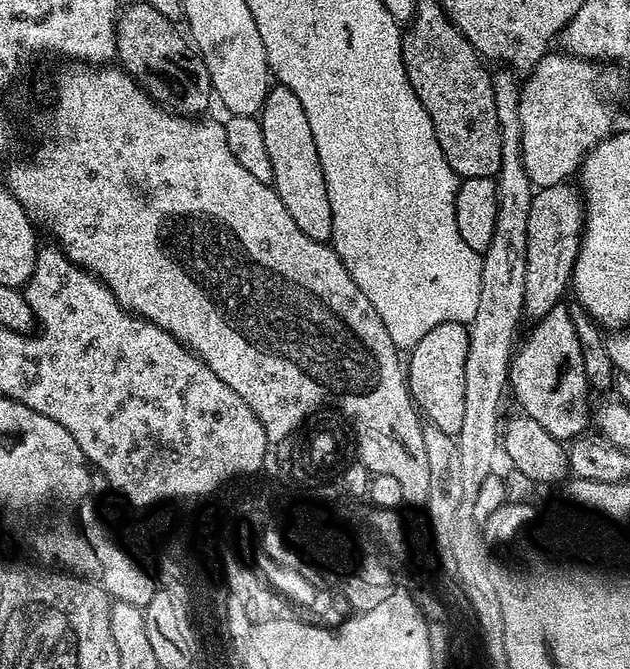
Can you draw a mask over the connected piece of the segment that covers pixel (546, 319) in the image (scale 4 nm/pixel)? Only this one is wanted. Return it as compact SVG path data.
M558 303L546 313L544 316L539 317L535 321L536 324L532 328L532 333L525 338L524 341L519 341L518 347L514 352L514 371L510 376L510 388L516 391L516 400L520 403L519 411L525 416L529 416L534 422L538 422L538 426L542 426L542 430L546 430L549 434L553 436L555 440L561 442L571 442L587 433L588 428L588 395L590 395L590 389L588 387L588 379L584 373L584 367L582 366L582 350L580 349L580 343L578 342L578 336L576 334L576 323L574 321L574 316L564 309L565 305L563 303Z

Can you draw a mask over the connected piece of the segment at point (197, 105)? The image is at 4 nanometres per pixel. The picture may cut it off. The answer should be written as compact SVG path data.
M147 2L132 4L116 17L116 56L124 71L133 78L152 75L160 84L180 87L184 101L178 107L179 115L196 118L208 103L213 103L212 83L203 60L190 51L189 41L185 37L184 41L176 28L179 27L173 21L162 18Z

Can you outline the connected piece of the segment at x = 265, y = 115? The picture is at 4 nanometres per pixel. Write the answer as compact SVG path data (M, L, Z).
M272 86L268 89L268 97L264 107L258 113L262 126L262 138L266 138L266 154L270 154L272 167L272 184L278 198L282 198L282 206L294 218L294 226L306 238L319 242L328 242L332 239L332 215L330 214L330 198L326 190L326 178L322 174L322 166L318 162L318 150L314 146L314 136L310 134L310 124L306 122L306 112L298 98L294 98L291 90L283 86Z

